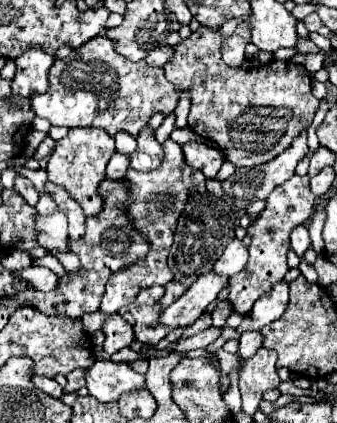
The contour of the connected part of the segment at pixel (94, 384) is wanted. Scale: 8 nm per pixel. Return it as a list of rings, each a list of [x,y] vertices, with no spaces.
[[[97,360],[87,368],[87,388],[99,402],[119,402],[123,394],[147,388],[145,376],[135,372],[129,362]]]

